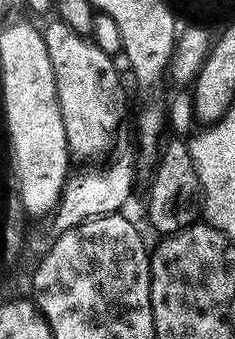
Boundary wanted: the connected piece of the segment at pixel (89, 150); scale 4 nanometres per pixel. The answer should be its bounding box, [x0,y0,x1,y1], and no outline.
[42,17,124,159]

